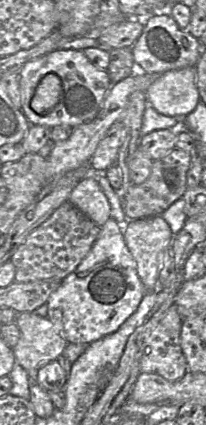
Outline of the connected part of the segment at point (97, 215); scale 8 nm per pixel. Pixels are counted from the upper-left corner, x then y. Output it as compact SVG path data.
M95 177L80 180L68 200L98 226L111 218L109 201Z

